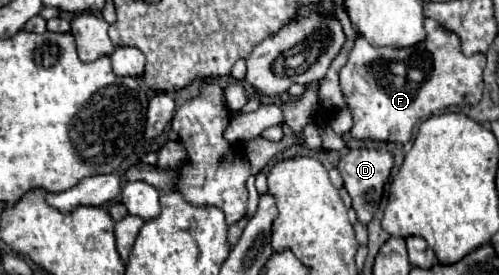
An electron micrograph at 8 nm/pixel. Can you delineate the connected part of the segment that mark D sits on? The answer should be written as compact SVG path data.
M360 147L360 149L350 149L350 153L346 157L340 159L338 163L338 171L342 175L342 179L346 181L346 191L350 193L352 197L352 207L358 215L358 221L362 225L368 225L378 209L378 203L380 203L380 197L382 197L382 191L384 191L384 183L390 175L390 169L394 165L394 159L390 153L386 151L376 151L376 149L366 149L366 147Z

